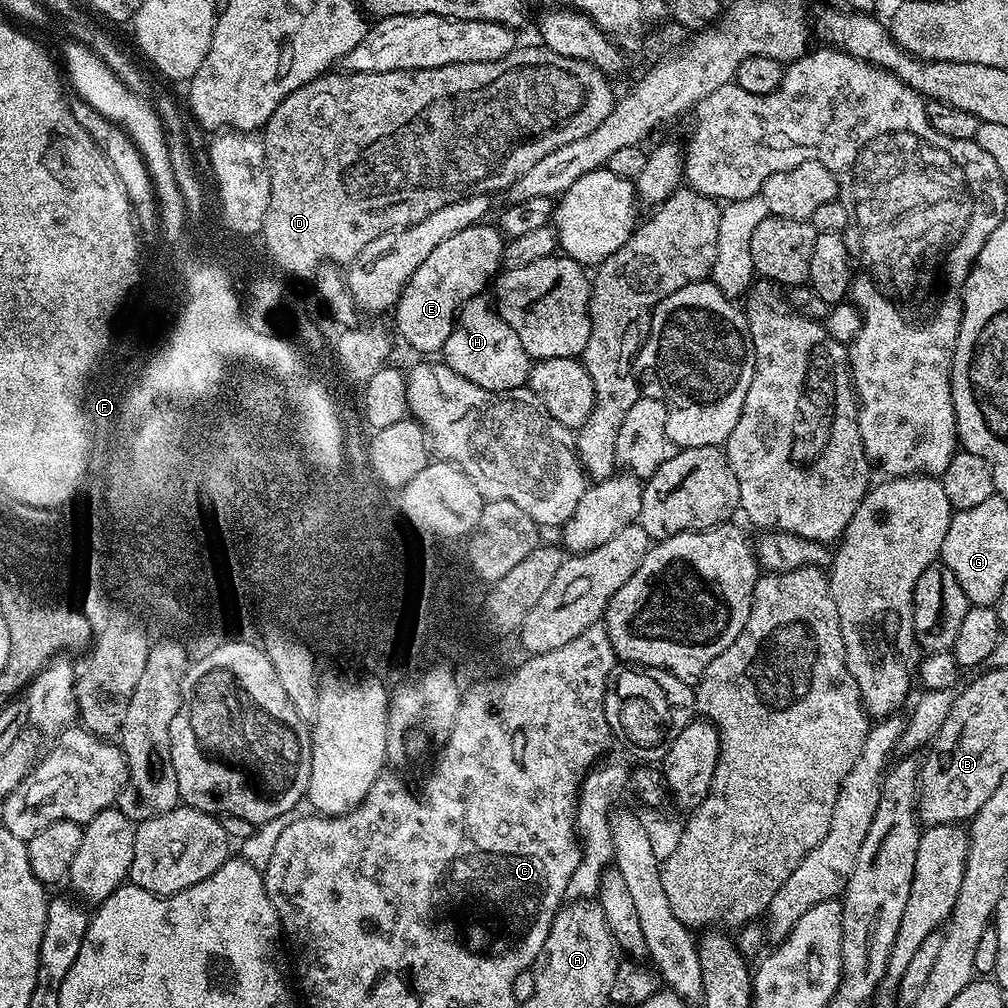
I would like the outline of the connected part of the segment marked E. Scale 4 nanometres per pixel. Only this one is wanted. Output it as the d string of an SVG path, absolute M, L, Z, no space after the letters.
M481 222L454 234L454 238L446 238L446 242L438 242L430 250L426 262L404 284L394 309L396 328L414 351L439 353L443 349L456 325L460 307L470 298L481 295L501 271L505 243L499 227L492 225L491 228L488 222Z

